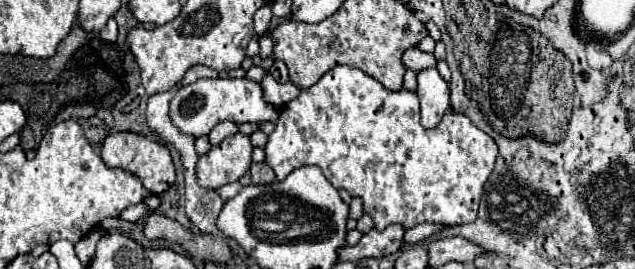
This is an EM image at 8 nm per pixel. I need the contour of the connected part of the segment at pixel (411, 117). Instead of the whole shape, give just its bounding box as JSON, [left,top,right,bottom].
[265,66,497,230]

